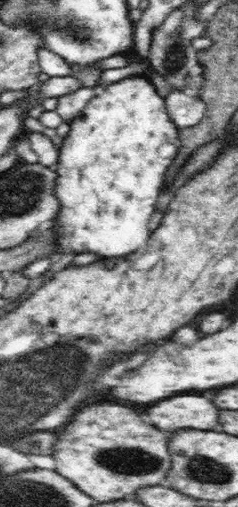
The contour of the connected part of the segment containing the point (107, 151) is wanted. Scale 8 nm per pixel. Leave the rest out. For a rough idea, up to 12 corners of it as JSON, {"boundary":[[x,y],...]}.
{"boundary":[[147,78],[104,84],[59,148],[56,251],[144,247],[180,147]]}

